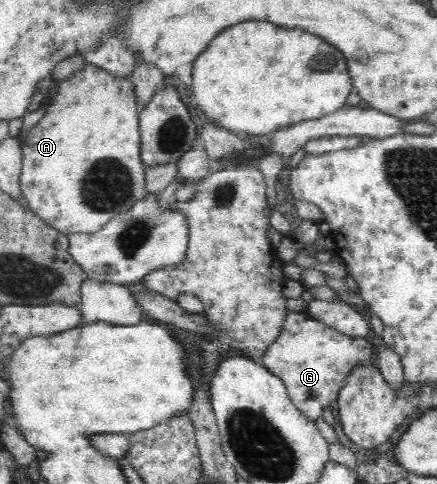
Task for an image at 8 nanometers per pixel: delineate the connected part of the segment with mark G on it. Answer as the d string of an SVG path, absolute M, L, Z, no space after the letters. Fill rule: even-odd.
M303 310L285 315L281 331L276 341L266 349L261 363L284 382L292 404L315 423L324 407L338 401L339 393L352 371L360 365L367 367L370 361L374 361L374 347L368 339L340 333Z

